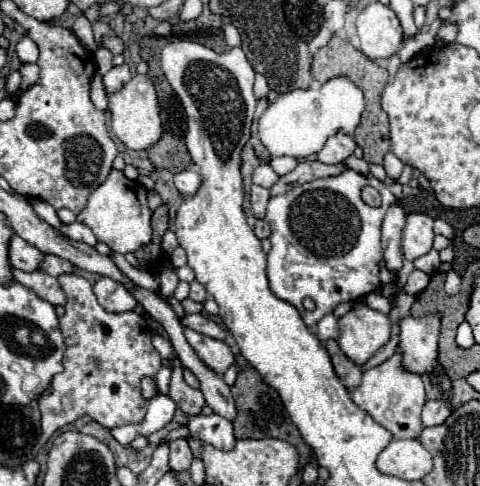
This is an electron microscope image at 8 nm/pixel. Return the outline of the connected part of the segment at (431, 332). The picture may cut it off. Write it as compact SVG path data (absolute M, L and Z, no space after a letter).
M426 314L422 318L406 316L400 320L400 342L404 370L428 376L434 386L440 388L442 396L450 396L452 380L444 374L438 362L438 336L440 336L442 314Z

